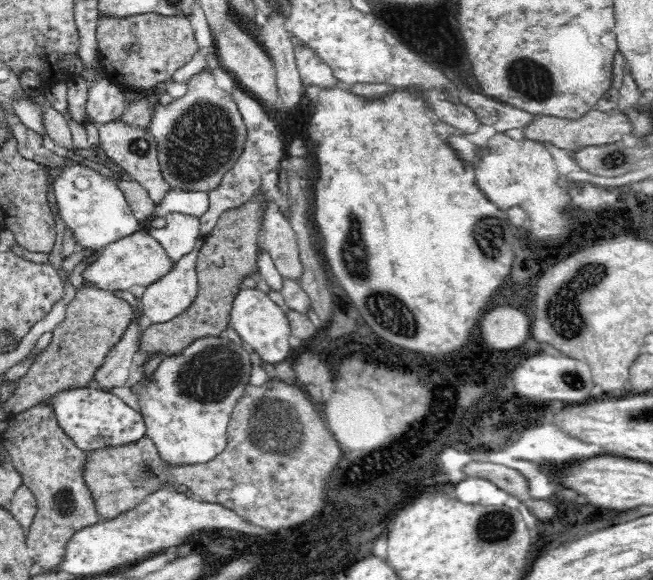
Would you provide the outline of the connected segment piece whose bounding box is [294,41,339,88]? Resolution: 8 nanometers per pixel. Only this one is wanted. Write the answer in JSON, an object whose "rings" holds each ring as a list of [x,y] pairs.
{"rings":[[[295,43],[295,63],[297,64],[302,86],[319,86],[334,88],[339,81],[333,75],[331,68],[324,64],[309,48]]]}

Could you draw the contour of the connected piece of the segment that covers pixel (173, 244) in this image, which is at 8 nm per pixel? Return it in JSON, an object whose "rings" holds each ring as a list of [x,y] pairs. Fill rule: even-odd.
{"rings":[[[168,214],[166,225],[147,231],[165,250],[171,262],[177,263],[192,252],[200,240],[200,219],[187,214]]]}

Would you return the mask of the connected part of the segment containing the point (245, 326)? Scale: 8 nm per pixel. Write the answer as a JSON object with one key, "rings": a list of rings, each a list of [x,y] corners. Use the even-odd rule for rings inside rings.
{"rings":[[[240,287],[231,300],[229,325],[250,350],[258,353],[264,363],[275,363],[286,360],[291,350],[288,337],[291,335],[287,316],[275,304],[266,292],[257,288]]]}

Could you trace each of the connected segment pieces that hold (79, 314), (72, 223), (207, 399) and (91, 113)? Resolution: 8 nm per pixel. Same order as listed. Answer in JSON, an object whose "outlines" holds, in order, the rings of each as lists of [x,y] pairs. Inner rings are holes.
{"outlines":[[[[88,286],[77,290],[66,307],[64,321],[52,330],[52,342],[38,353],[14,392],[4,402],[6,414],[23,411],[40,401],[48,401],[62,390],[86,388],[90,382],[96,381],[96,372],[102,368],[110,348],[118,342],[128,326],[132,311],[130,304],[119,294]]],[[[64,165],[55,177],[54,196],[57,211],[66,227],[70,227],[74,232],[73,236],[81,247],[101,250],[143,230],[143,223],[133,216],[126,195],[118,187],[118,183],[114,178],[110,179],[109,176],[99,173],[99,169],[93,165]]],[[[222,335],[194,339],[180,354],[165,356],[152,376],[132,386],[151,438],[168,463],[199,465],[218,456],[227,443],[231,412],[250,384],[250,350]]],[[[98,76],[87,86],[87,115],[92,123],[104,124],[120,119],[126,99],[110,78]]]]}

